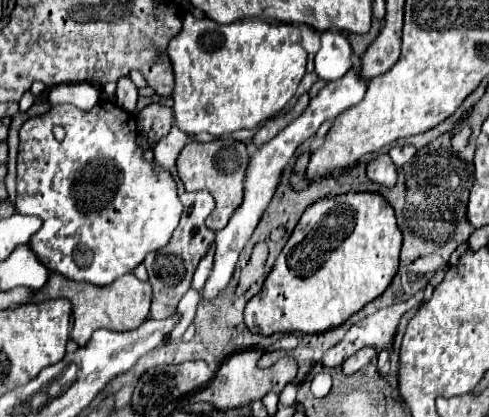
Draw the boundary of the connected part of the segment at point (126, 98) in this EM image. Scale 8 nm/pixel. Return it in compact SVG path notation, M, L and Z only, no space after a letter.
M121 78L117 82L117 104L127 112L135 112L137 106L137 86L129 78Z

